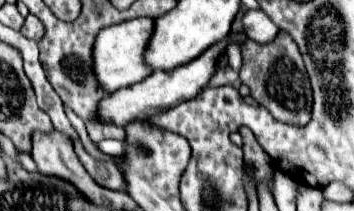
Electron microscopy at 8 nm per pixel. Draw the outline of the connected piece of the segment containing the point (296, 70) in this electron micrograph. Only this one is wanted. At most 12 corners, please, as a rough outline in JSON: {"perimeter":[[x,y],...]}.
{"perimeter":[[290,34],[246,40],[240,80],[278,122],[306,126],[312,88]]}

